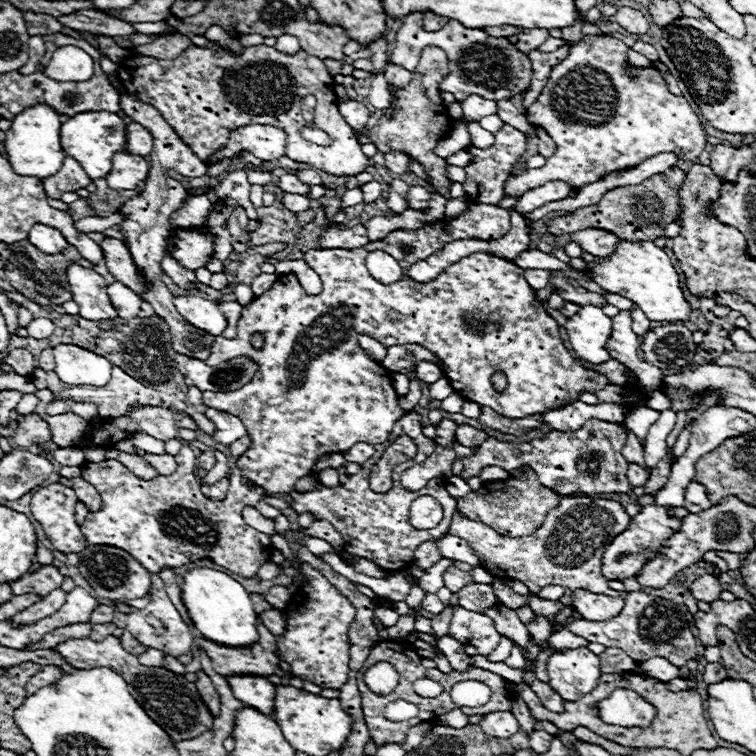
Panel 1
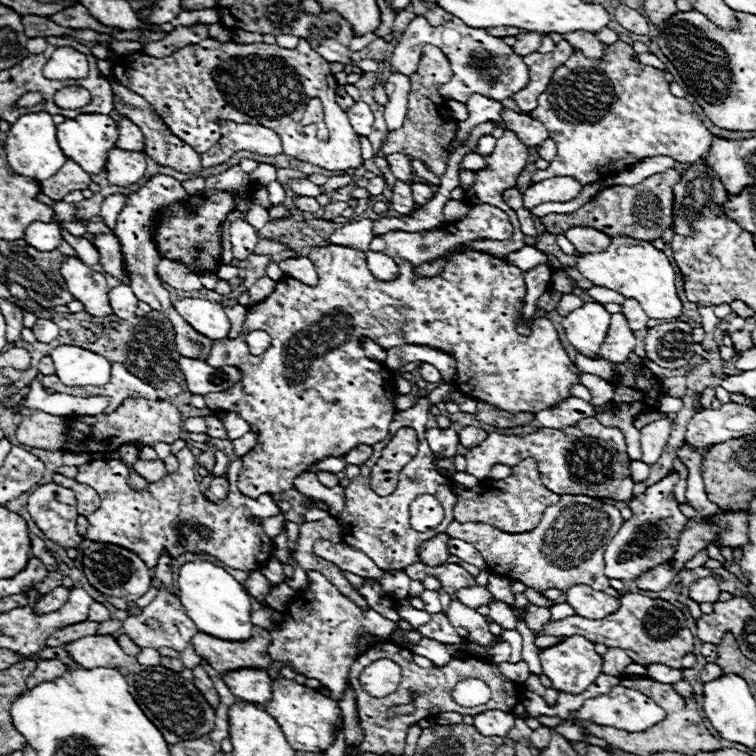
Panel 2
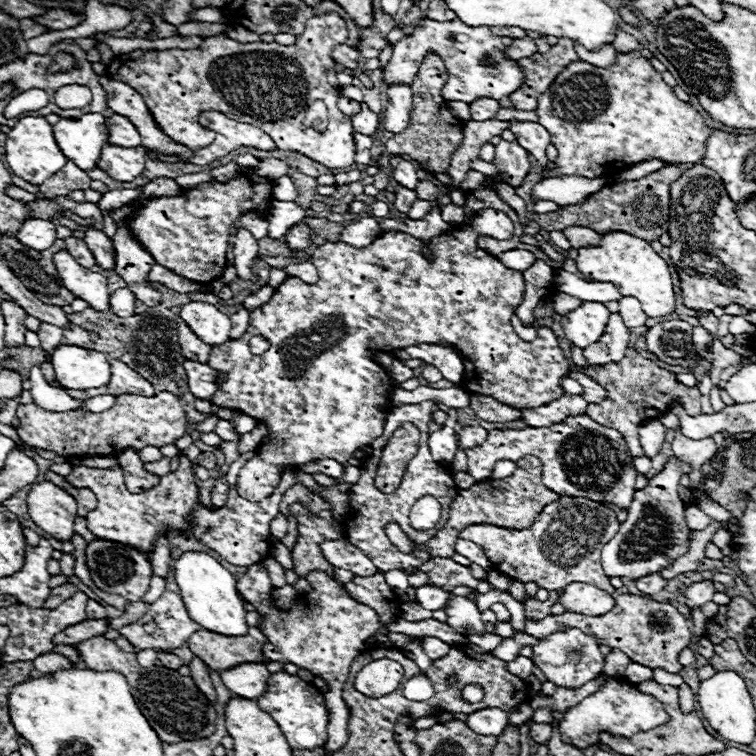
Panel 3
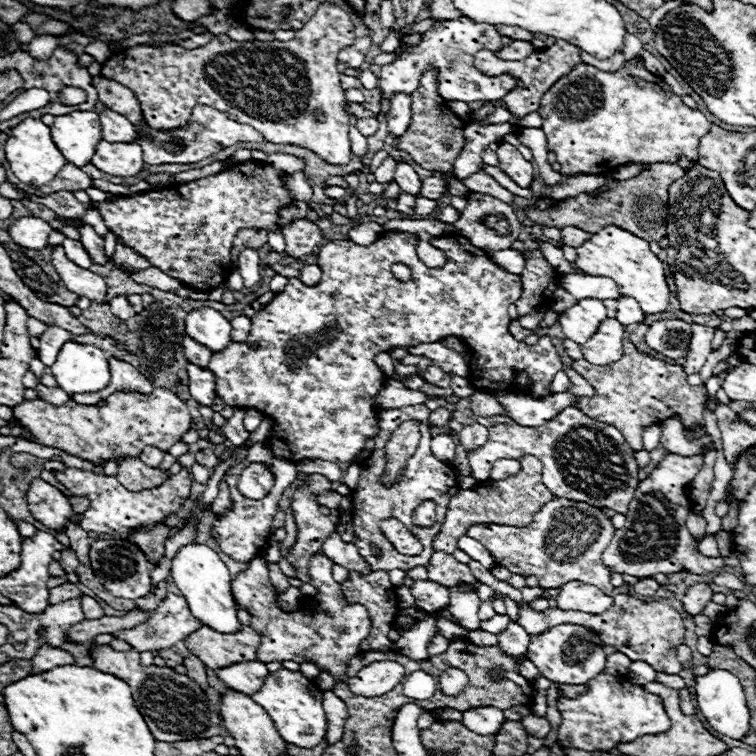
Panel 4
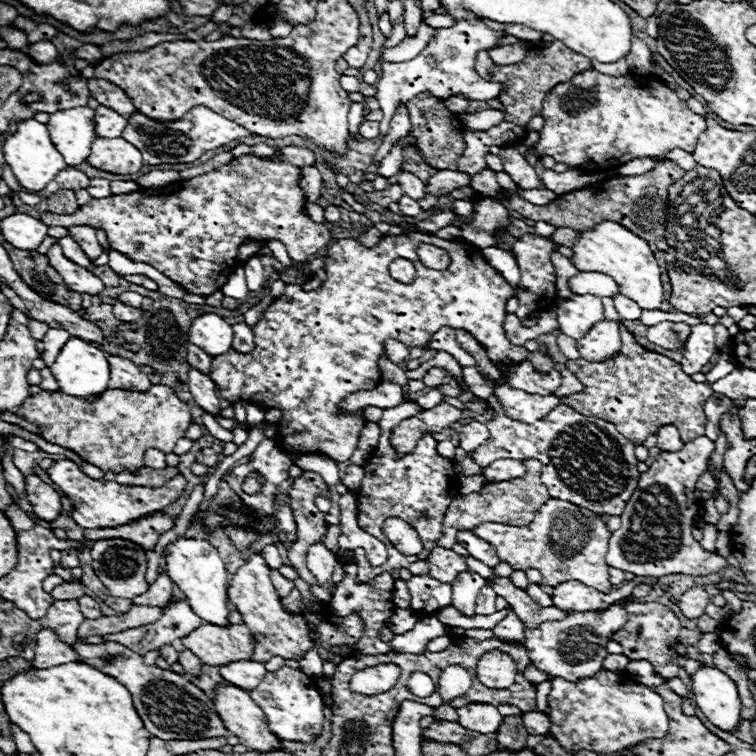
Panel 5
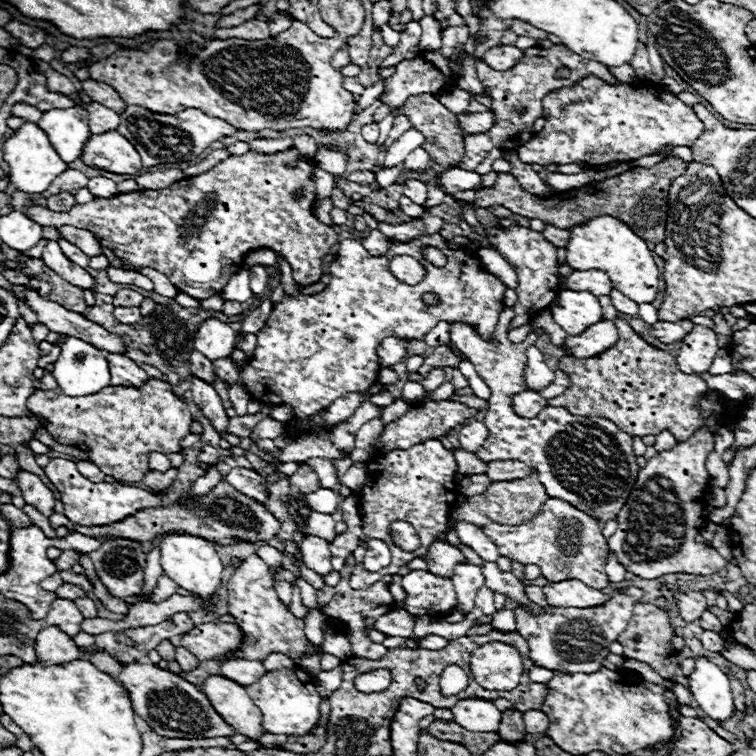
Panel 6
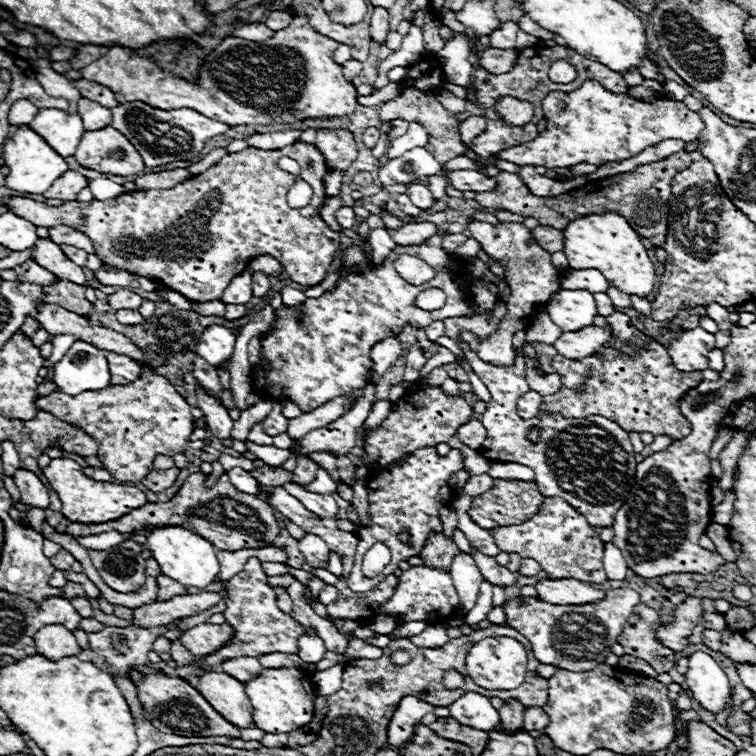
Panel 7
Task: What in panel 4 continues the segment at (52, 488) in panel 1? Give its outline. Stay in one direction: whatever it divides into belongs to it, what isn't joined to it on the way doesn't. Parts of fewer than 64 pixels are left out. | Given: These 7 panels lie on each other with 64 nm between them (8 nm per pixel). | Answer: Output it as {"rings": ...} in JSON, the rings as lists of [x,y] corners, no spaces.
{"rings":[[[34,478],[26,492],[28,510],[36,520],[52,530],[62,530],[64,522],[72,518],[72,506],[68,498],[42,478]]]}

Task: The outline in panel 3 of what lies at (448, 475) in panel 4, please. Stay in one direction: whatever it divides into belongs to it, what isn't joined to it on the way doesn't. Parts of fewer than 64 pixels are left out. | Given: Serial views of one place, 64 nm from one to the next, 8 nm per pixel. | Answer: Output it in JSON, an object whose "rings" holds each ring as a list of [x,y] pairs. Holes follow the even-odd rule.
{"rings":[[[420,402],[420,404],[408,404],[408,406],[400,406],[400,408],[392,408],[388,412],[388,422],[384,422],[384,434],[380,438],[376,438],[376,442],[370,444],[372,448],[372,454],[368,456],[368,460],[364,462],[362,470],[360,470],[360,480],[358,484],[351,485],[350,492],[350,514],[346,518],[346,540],[350,544],[354,544],[356,548],[360,548],[364,552],[364,556],[368,556],[372,560],[372,564],[378,568],[378,570],[408,570],[408,568],[418,568],[422,566],[424,562],[430,560],[430,554],[424,552],[424,550],[418,550],[418,552],[412,552],[412,554],[404,554],[400,552],[390,540],[388,536],[384,534],[384,524],[386,522],[398,522],[402,526],[402,530],[410,536],[410,540],[414,540],[416,544],[426,544],[438,530],[444,528],[444,524],[448,522],[448,512],[450,512],[450,502],[452,498],[458,494],[458,488],[454,484],[454,476],[452,472],[436,462],[430,454],[430,448],[428,448],[428,424],[432,420],[432,406],[436,402]],[[404,422],[412,422],[418,426],[420,430],[420,442],[418,446],[418,454],[414,456],[414,460],[408,462],[408,468],[404,472],[404,478],[400,482],[400,486],[390,492],[390,494],[384,494],[380,492],[376,486],[374,486],[374,476],[376,476],[376,470],[378,470],[378,464],[380,464],[380,456],[382,456],[382,448],[386,446],[388,438],[392,436],[392,432],[396,428],[400,428]],[[422,496],[434,496],[440,506],[442,506],[442,516],[440,516],[440,522],[432,528],[432,530],[416,530],[410,526],[408,522],[408,512],[410,508],[414,506],[416,500],[420,500]]]}

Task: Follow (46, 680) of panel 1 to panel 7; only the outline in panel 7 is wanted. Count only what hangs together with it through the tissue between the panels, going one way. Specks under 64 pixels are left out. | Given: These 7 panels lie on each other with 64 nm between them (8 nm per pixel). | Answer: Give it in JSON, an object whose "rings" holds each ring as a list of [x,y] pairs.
{"rings":[[[44,626],[44,630],[36,632],[34,640],[36,640],[38,654],[50,660],[78,656],[82,652],[74,634],[70,630],[64,630],[64,626]]]}

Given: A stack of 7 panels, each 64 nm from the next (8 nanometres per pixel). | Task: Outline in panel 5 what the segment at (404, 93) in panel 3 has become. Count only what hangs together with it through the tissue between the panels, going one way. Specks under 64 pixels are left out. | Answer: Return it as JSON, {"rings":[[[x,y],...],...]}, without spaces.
{"rings":[[[402,104],[402,106],[396,110],[396,114],[394,114],[394,118],[392,118],[392,122],[390,122],[390,132],[388,132],[388,136],[384,138],[382,146],[378,148],[376,162],[380,162],[380,160],[390,152],[392,144],[394,144],[398,138],[402,138],[404,134],[408,134],[408,132],[410,132],[410,116],[408,116],[408,110],[406,110],[406,104]]]}

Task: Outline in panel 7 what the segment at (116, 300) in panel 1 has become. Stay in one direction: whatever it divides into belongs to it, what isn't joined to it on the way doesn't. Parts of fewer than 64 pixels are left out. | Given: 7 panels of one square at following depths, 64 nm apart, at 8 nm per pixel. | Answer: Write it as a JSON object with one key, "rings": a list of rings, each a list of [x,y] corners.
{"rings":[[[118,310],[116,312],[116,318],[118,318],[118,322],[120,324],[140,324],[140,322],[144,322],[144,318],[140,316],[140,312],[138,310]]]}

